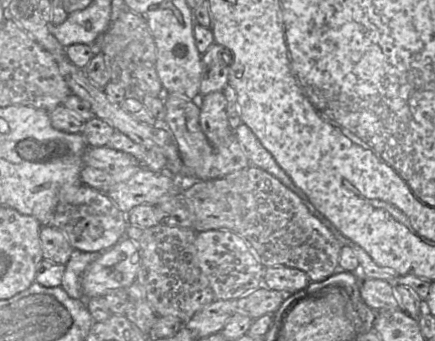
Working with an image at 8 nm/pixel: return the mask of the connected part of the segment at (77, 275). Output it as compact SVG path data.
M74 249L65 265L61 287L73 299L83 299L82 281L87 268L102 256L100 252L82 252Z

